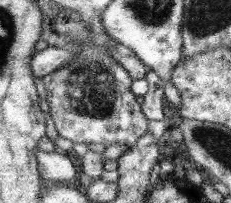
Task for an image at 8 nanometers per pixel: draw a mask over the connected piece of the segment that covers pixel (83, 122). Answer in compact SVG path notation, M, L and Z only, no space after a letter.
M71 41L66 46L75 56L67 62L67 65L42 77L47 96L55 97L47 99L46 102L49 104L58 135L73 143L104 143L106 147L113 144L127 144L131 149L131 146L135 146L140 137L147 133L147 123L150 120L145 119L145 115L141 113L141 105L137 103L138 99L131 93L129 72L108 55L106 46L97 47L91 43L77 43L77 41Z

